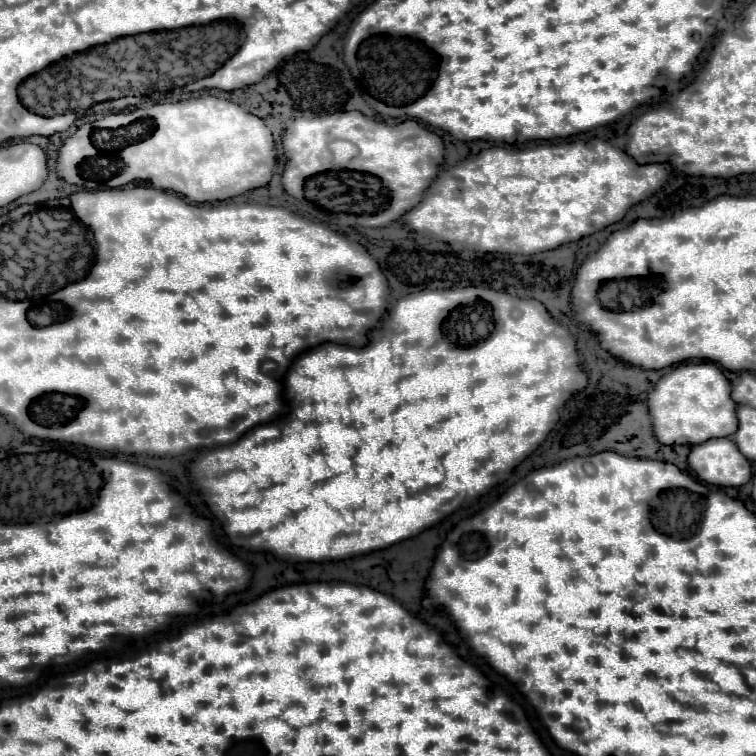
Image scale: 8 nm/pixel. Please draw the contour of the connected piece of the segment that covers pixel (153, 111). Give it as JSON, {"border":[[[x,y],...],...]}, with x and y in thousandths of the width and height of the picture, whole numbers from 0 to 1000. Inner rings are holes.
{"border":[[[279,124],[242,132],[242,135],[226,135],[226,138],[202,138],[202,140],[189,140],[173,148],[155,148],[155,151],[142,151],[126,161],[110,164],[102,169],[102,175],[86,185],[86,190],[78,198],[78,212],[75,212],[75,228],[83,238],[91,243],[110,246],[112,251],[139,251],[144,249],[157,249],[171,241],[197,241],[205,249],[213,251],[229,251],[234,257],[247,259],[255,267],[282,267],[282,265],[300,265],[311,262],[316,257],[324,257],[329,251],[353,246],[361,225],[366,220],[366,204],[364,204],[364,185],[358,180],[358,172],[351,167],[351,161],[327,148],[321,140],[284,130]],[[181,156],[200,156],[205,161],[205,172],[200,180],[192,185],[168,190],[160,198],[147,198],[136,201],[123,190],[123,172],[149,172],[149,169],[163,169],[179,161]]]}

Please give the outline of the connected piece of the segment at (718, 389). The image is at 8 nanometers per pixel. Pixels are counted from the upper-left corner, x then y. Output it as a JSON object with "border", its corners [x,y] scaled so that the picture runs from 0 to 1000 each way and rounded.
{"border":[[[943,479],[896,484],[880,495],[864,521],[858,521],[858,542],[864,550],[864,569],[877,587],[922,590],[940,579],[970,577],[978,566],[972,548],[975,534],[967,526],[967,505]]]}

